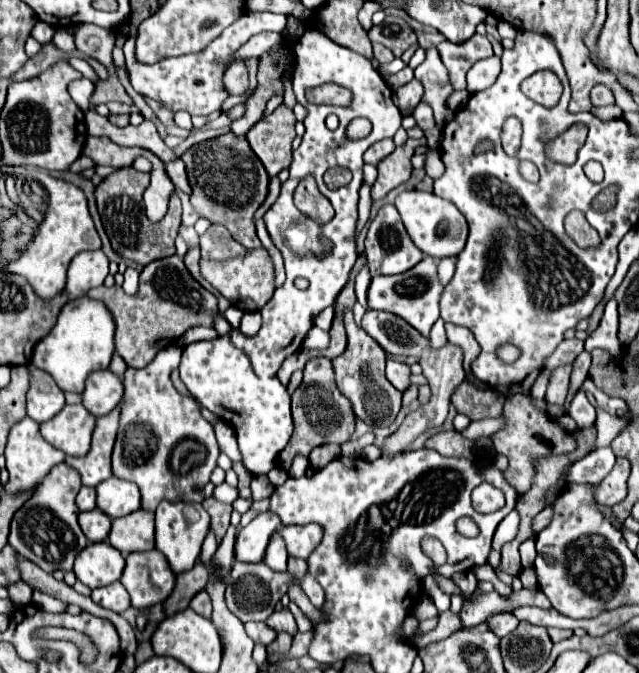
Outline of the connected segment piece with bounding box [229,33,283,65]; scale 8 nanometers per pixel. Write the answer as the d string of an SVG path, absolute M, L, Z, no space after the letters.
M259 33L259 35L253 35L251 41L247 41L239 51L235 51L233 59L229 65L237 63L237 61L247 61L251 57L261 57L267 49L271 49L273 45L277 45L281 41L281 33Z

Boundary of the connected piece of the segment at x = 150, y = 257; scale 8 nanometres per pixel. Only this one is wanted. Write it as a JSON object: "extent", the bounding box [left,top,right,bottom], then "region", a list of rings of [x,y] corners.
{"extent":[95,167,182,265],"region":[[[121,167],[113,171],[105,181],[101,181],[95,189],[97,209],[101,215],[101,221],[105,225],[107,237],[113,245],[113,251],[121,255],[123,259],[135,261],[139,265],[147,265],[155,259],[163,259],[167,255],[175,255],[175,237],[177,237],[181,225],[182,205],[176,193],[172,195],[172,204],[169,205],[167,215],[153,223],[145,215],[145,203],[143,203],[143,191],[149,186],[149,173],[141,173],[129,167]]]}

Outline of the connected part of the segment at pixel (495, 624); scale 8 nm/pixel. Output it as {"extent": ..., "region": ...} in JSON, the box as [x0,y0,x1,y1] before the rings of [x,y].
{"extent":[487,613,519,637],"region":[[[499,613],[499,615],[493,615],[493,617],[489,617],[487,621],[489,621],[489,627],[491,627],[499,637],[509,635],[509,633],[519,625],[519,621],[517,621],[511,613]]]}

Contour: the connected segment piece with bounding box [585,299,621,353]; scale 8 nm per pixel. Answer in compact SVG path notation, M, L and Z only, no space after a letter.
M611 299L605 305L605 313L601 317L599 327L585 339L585 349L593 351L601 347L609 349L609 353L617 353L617 349L621 349L617 331L619 331L619 311L617 311L617 301Z

